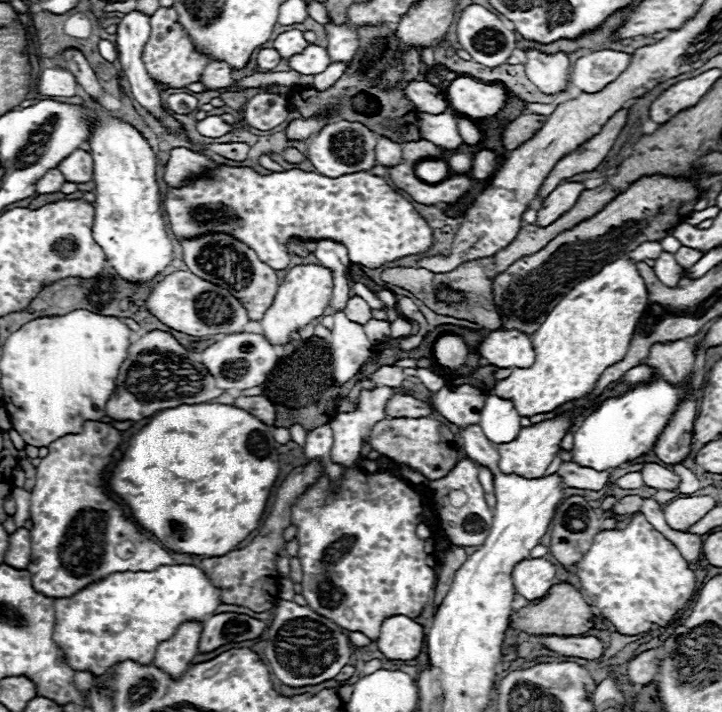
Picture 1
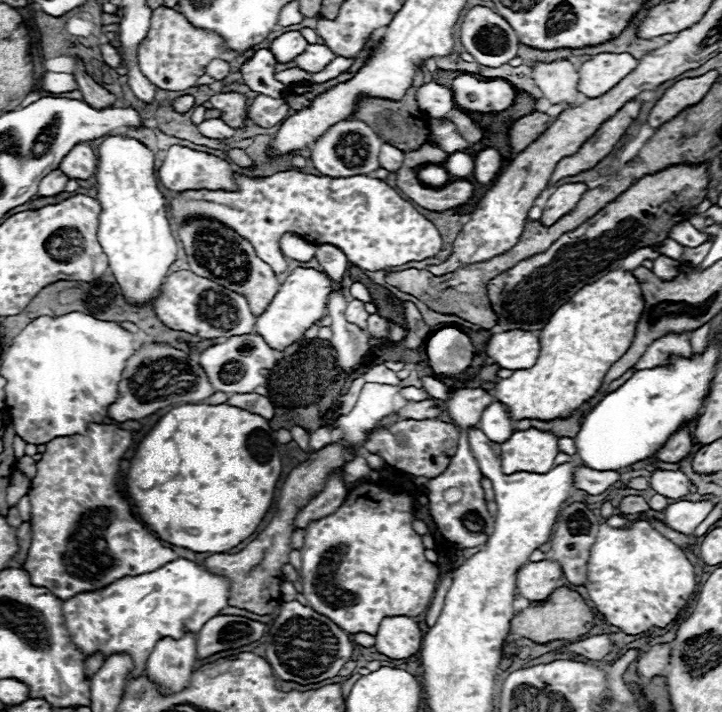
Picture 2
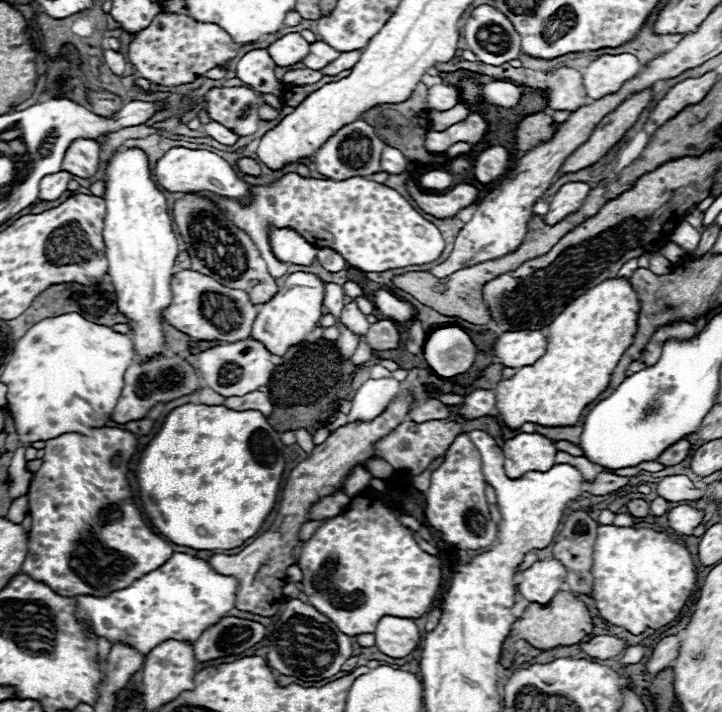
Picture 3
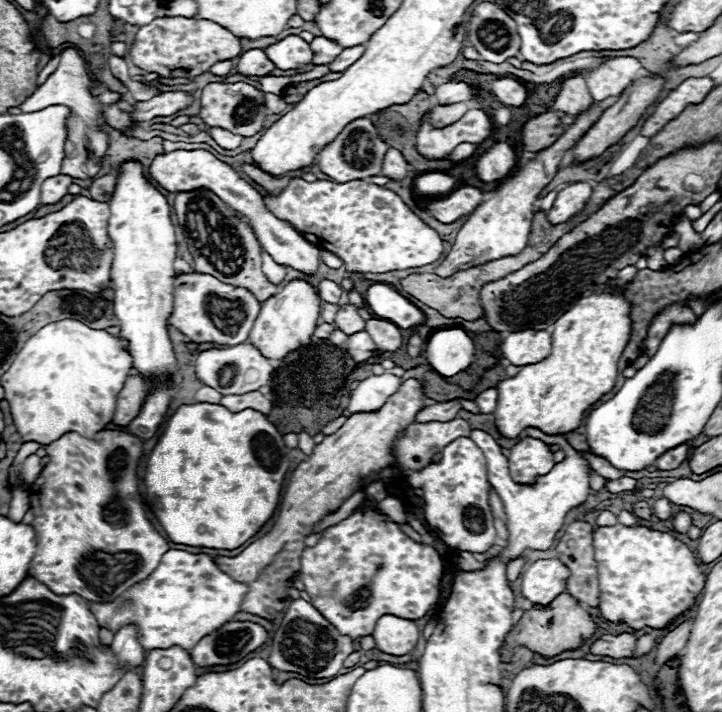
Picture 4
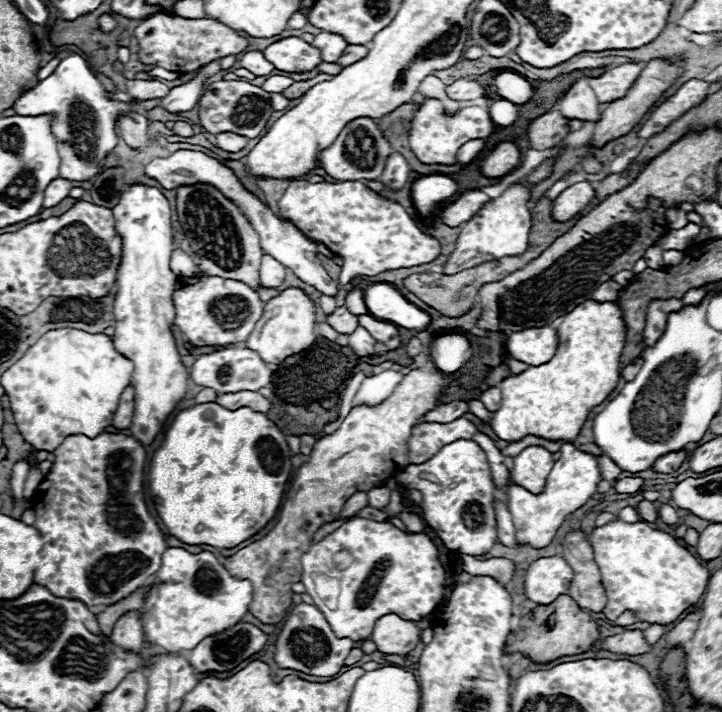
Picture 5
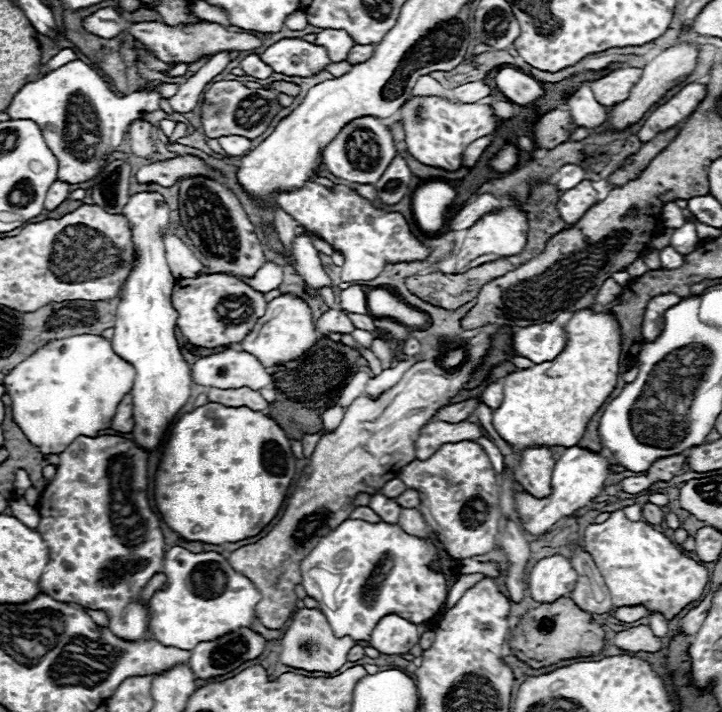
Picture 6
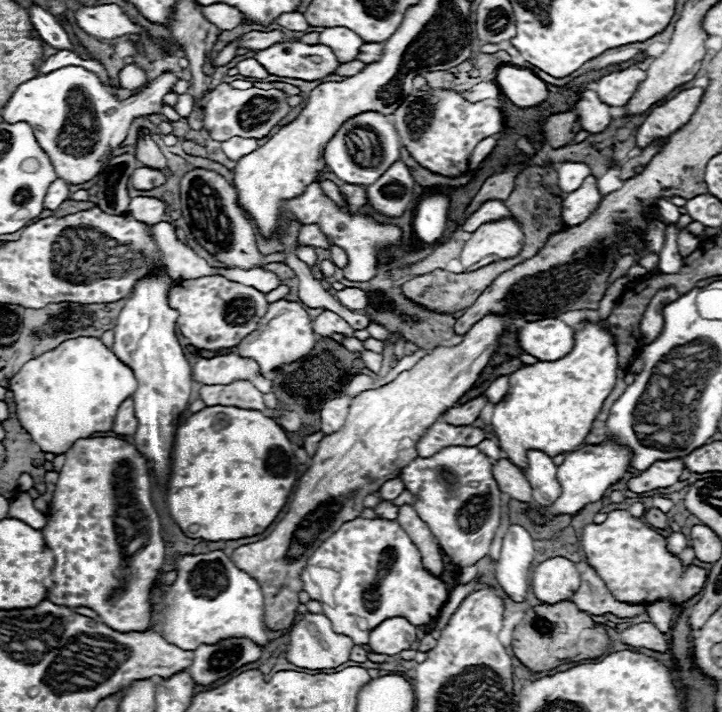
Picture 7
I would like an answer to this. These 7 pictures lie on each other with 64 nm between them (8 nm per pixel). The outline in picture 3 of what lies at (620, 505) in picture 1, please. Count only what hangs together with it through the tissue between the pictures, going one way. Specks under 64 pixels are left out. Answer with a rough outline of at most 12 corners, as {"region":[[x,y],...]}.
{"region":[[628,500],[626,510],[644,518],[650,514],[646,500]]}

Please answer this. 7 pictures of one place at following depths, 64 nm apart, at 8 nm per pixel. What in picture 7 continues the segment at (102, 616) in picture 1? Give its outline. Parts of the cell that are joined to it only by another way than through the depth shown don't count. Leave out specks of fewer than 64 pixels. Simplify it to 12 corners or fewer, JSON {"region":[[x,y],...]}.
{"region":[[222,550],[178,556],[156,606],[182,650],[270,644],[258,582]]}

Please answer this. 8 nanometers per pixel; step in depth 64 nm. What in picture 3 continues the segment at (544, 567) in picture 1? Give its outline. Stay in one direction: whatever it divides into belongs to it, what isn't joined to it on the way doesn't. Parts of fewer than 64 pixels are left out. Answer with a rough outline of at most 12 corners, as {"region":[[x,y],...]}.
{"region":[[538,560],[520,574],[518,592],[546,604],[562,588],[566,568]]}

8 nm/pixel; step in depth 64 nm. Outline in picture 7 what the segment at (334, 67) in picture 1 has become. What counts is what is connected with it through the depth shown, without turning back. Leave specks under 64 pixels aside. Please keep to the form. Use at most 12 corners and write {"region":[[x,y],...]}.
{"region":[[370,42],[360,48],[358,60],[370,64],[380,60],[384,42]]}

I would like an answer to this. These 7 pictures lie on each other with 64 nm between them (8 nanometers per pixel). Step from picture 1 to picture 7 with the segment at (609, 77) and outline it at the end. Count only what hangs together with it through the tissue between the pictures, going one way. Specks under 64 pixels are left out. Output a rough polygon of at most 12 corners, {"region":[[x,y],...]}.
{"region":[[612,72],[594,90],[608,106],[626,106],[646,72]]}

